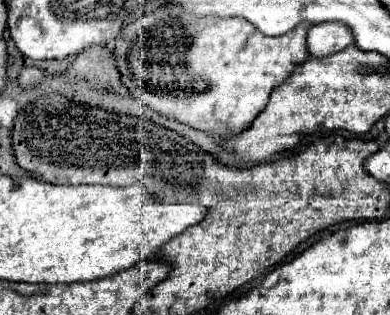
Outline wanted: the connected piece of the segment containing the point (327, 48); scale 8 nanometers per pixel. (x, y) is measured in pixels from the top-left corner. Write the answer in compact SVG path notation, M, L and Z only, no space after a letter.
M318 23L308 31L308 51L312 57L332 55L336 51L346 49L352 43L354 43L354 35L350 35L350 31L342 27L342 23Z

